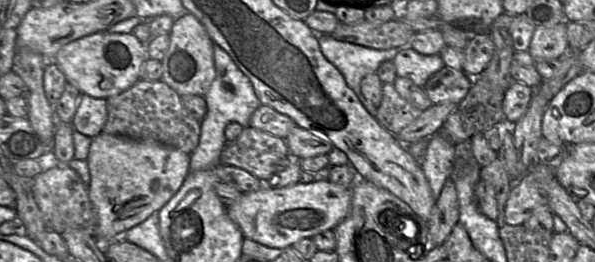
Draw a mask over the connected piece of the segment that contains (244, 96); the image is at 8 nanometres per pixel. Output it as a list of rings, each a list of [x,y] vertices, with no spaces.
[[[213,45],[215,78],[204,95],[207,113],[201,122],[199,144],[190,155],[190,172],[208,170],[219,165],[222,149],[226,144],[225,128],[231,122],[237,122],[242,127],[248,127],[254,111],[262,104],[250,79],[234,63],[230,55],[219,45]]]

